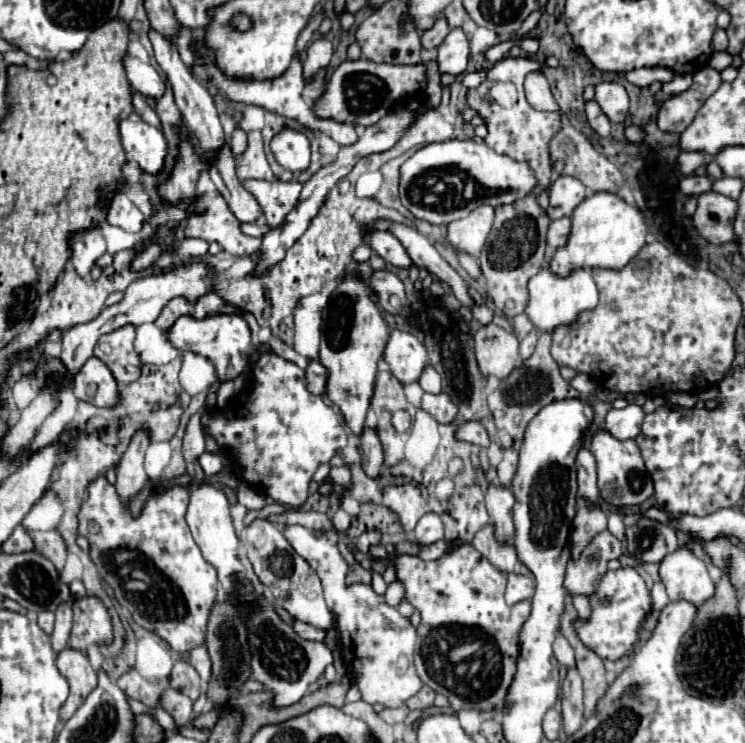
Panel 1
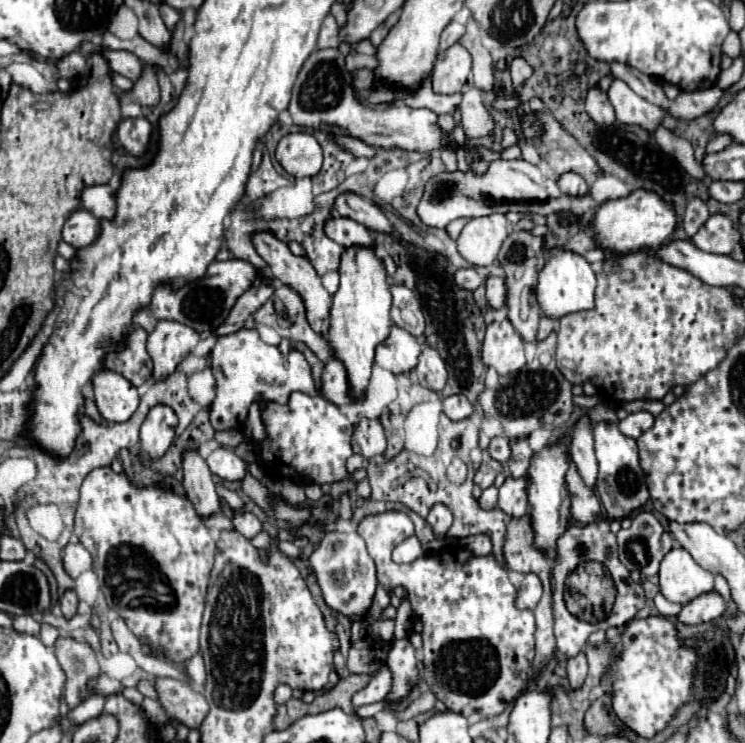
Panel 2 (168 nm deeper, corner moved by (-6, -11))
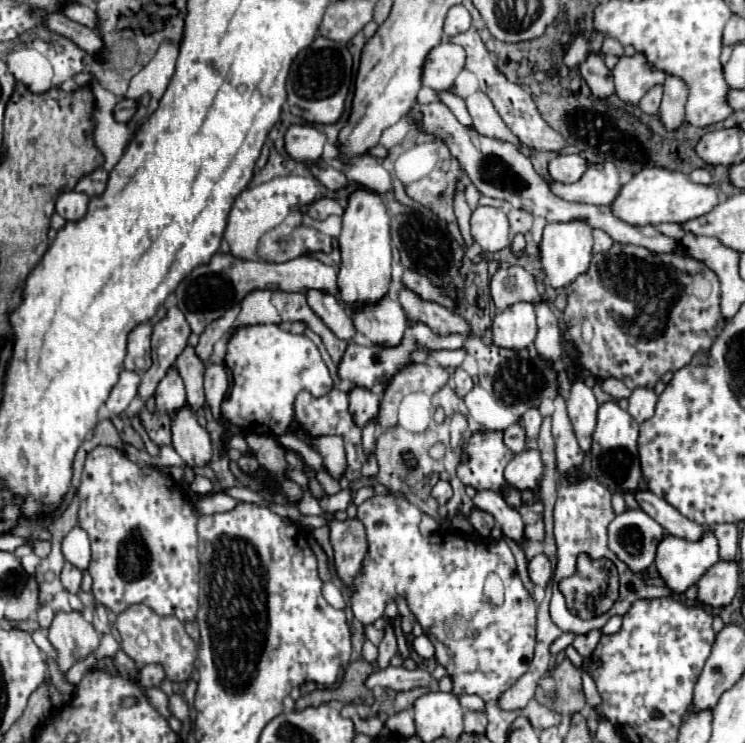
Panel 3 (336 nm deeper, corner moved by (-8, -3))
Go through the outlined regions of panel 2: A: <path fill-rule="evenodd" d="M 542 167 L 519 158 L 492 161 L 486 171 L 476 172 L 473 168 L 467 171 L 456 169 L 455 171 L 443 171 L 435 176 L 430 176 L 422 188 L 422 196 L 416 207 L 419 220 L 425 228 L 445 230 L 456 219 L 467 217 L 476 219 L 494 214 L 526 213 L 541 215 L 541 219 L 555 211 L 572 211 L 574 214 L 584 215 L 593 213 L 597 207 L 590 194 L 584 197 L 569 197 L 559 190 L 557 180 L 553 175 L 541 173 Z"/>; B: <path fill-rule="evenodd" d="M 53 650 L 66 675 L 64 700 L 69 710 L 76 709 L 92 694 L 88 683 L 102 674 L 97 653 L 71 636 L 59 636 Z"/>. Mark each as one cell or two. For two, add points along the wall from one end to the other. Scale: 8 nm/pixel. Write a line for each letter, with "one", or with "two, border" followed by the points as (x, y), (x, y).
A: one
B: one

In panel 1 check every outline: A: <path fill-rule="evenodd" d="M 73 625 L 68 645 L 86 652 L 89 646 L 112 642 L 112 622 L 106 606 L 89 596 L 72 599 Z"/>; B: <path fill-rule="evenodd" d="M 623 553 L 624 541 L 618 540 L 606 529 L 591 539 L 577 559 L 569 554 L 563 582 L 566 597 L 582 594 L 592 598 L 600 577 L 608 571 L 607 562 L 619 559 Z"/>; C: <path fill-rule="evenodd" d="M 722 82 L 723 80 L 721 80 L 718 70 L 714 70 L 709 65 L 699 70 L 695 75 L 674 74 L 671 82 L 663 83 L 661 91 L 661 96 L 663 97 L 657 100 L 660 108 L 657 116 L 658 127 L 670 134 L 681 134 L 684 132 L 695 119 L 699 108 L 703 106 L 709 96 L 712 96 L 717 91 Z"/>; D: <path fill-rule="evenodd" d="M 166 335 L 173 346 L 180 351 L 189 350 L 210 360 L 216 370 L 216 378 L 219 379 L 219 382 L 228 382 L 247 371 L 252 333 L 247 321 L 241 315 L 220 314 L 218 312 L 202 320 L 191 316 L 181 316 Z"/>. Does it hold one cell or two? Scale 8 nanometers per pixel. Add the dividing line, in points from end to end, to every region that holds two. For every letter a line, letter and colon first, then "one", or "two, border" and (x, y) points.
A: one
B: one
C: two, border (693, 75), (692, 82), (685, 91), (663, 97)
D: one

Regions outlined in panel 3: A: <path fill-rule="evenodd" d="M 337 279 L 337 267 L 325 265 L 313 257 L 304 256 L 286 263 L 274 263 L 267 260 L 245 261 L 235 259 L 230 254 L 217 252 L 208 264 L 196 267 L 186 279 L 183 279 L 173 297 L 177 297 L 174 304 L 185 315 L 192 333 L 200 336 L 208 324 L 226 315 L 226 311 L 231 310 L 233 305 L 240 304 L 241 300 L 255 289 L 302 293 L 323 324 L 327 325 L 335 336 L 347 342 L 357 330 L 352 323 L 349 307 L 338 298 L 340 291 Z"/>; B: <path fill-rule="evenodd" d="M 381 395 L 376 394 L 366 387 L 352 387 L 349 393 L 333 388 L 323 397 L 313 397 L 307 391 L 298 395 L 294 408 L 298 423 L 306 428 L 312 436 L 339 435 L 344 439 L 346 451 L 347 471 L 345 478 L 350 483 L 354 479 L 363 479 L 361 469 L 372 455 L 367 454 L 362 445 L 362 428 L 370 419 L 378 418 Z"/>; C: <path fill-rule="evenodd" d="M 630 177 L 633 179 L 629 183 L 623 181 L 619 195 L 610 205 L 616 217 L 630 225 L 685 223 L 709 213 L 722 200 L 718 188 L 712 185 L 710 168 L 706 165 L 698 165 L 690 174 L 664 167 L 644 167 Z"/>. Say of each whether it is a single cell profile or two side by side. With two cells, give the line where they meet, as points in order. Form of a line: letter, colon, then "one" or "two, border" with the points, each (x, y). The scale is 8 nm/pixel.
A: two, border (304, 295), (308, 290), (316, 289), (324, 290), (337, 296)
B: two, border (348, 393), (348, 410), (352, 419), (361, 428)
C: two, border (688, 174), (695, 182), (711, 184)

